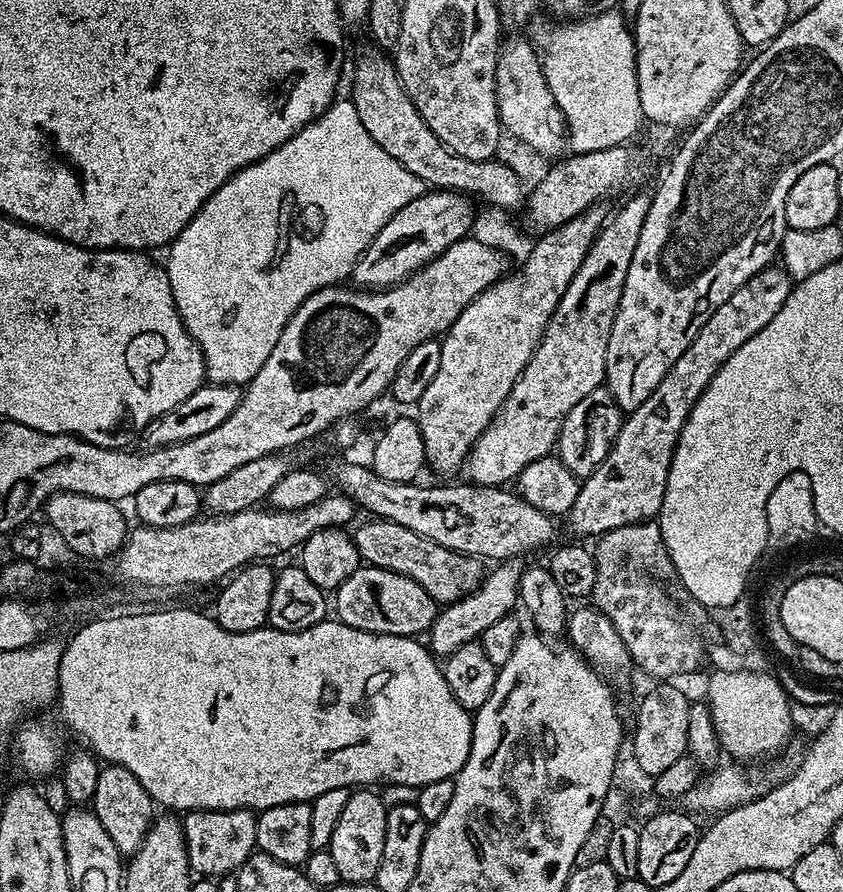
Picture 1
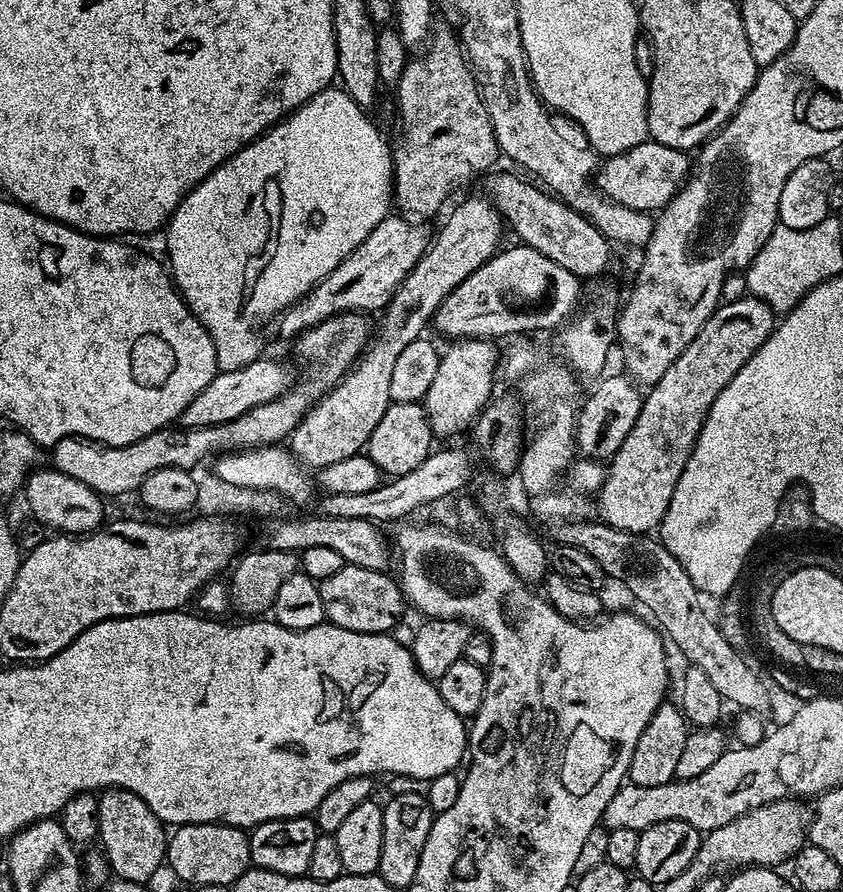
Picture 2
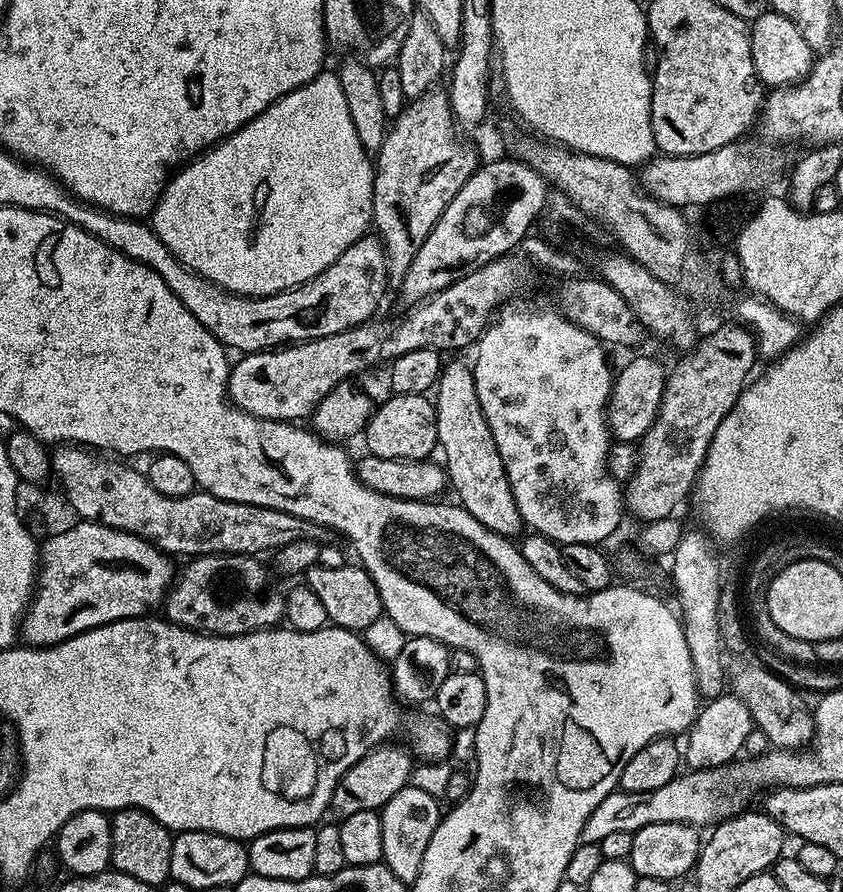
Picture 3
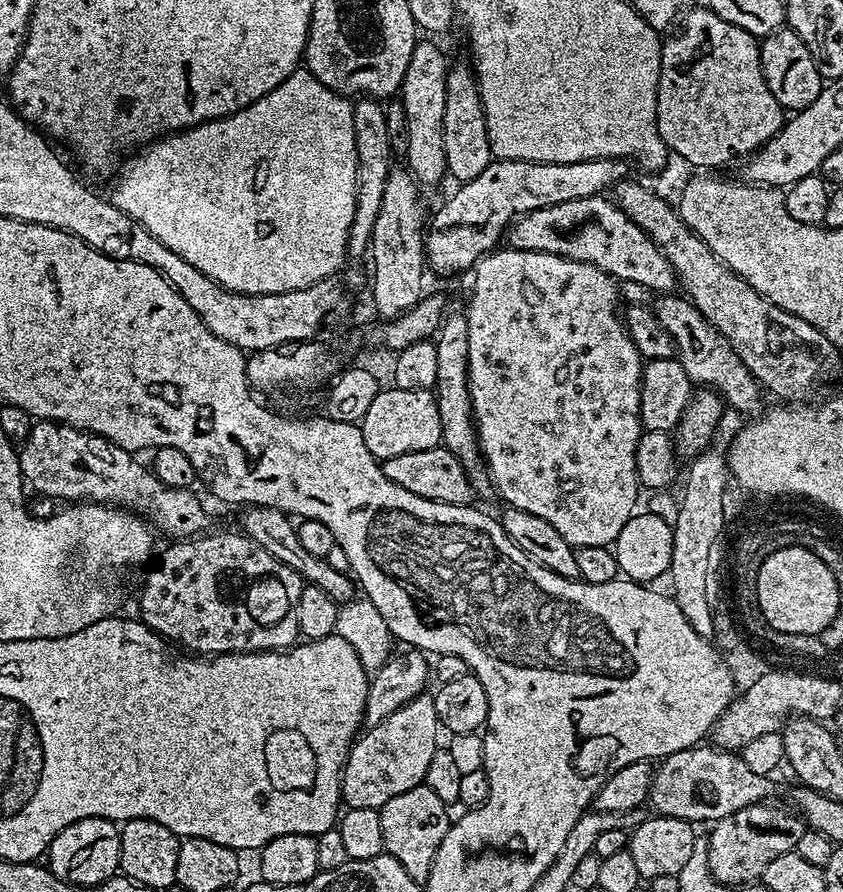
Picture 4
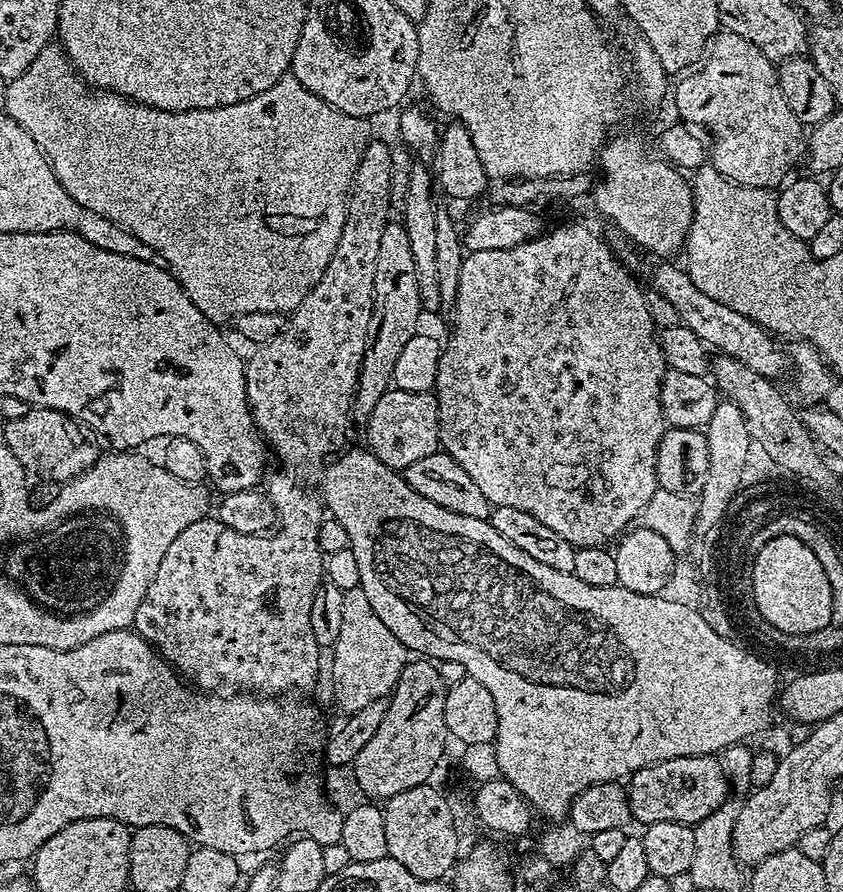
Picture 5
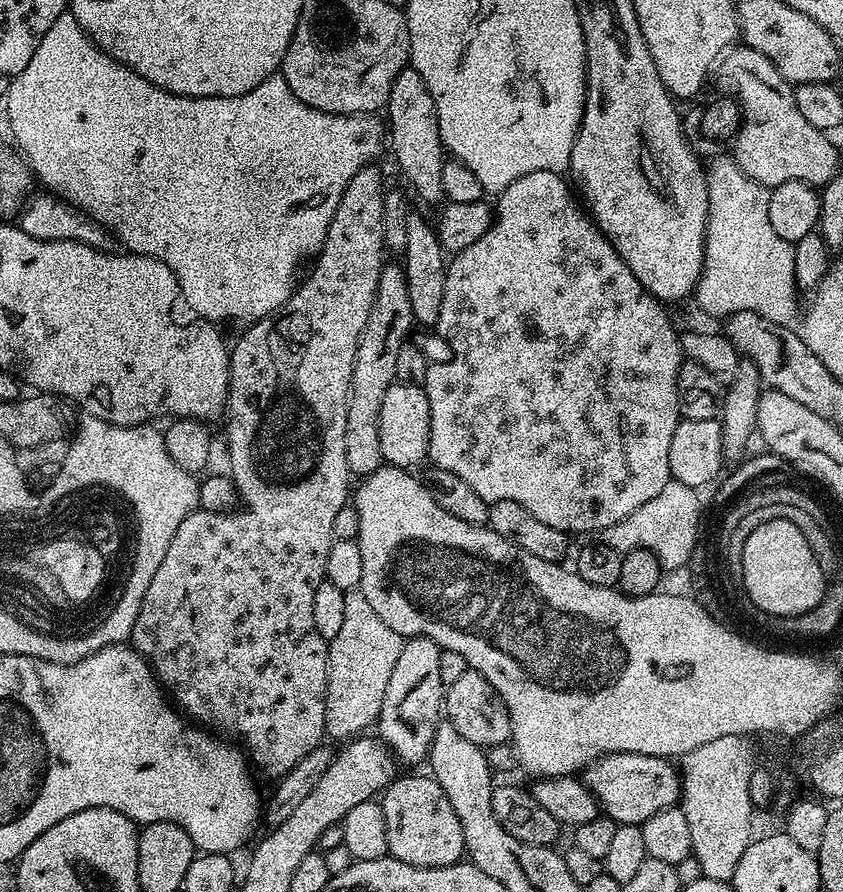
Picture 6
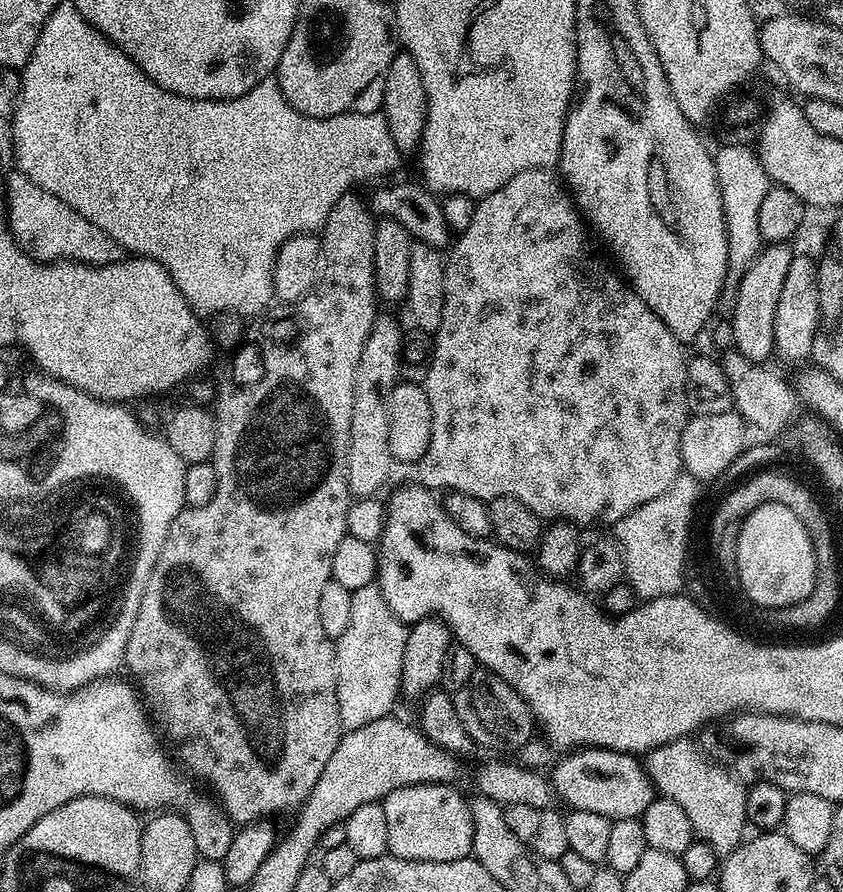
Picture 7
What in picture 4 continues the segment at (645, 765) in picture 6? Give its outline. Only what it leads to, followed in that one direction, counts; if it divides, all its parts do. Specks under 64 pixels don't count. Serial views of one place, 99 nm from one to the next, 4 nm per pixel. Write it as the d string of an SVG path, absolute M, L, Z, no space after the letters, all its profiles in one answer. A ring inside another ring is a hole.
M715 746L704 747L678 750L655 765L652 789L648 794L653 813L689 822L715 822L771 797L768 795L772 792L773 781L762 774L754 774L754 770L746 766L743 755L725 752Z

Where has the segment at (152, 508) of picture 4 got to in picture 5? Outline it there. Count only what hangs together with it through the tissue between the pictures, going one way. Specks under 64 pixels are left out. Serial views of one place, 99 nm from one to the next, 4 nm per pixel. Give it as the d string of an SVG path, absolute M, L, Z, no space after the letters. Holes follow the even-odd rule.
M29 407L26 414L7 421L3 426L2 435L8 439L12 451L29 468L43 472L46 476L70 476L80 468L89 468L98 458L96 432L65 412Z

